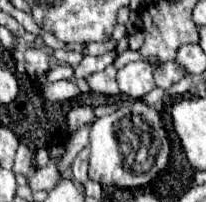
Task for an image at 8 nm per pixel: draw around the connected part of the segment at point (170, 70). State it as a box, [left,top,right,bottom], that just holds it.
[155,61,185,89]

